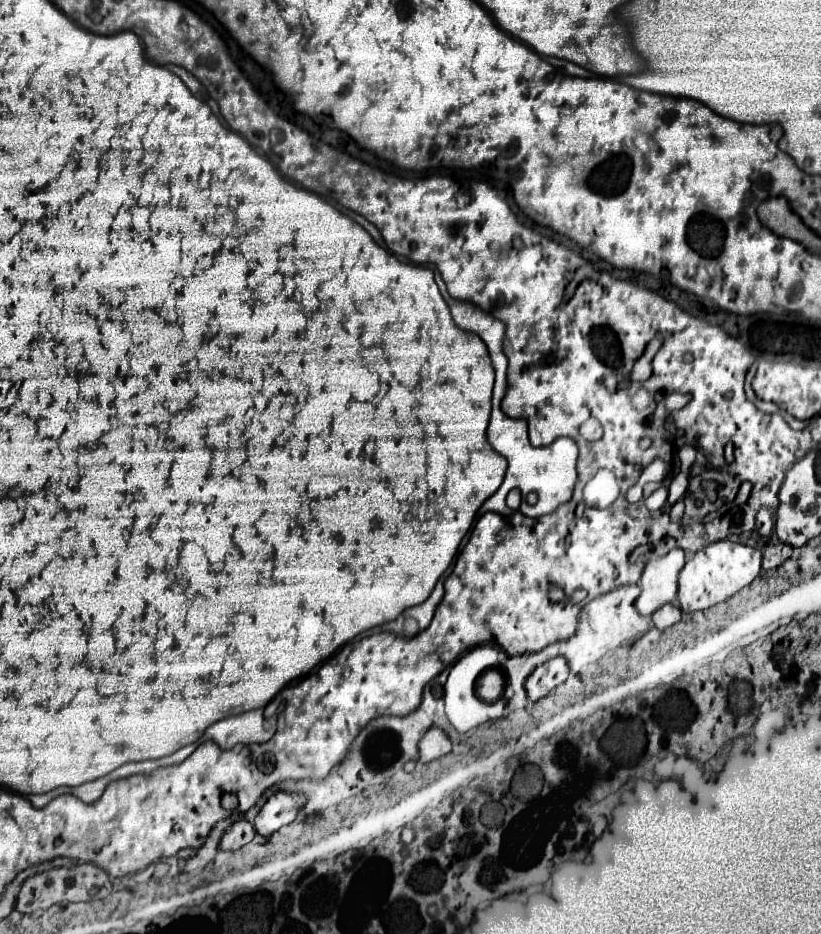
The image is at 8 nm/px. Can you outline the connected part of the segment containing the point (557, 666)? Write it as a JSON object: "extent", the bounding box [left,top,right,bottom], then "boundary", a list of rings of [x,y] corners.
{"extent":[525,656,569,700],"boundary":[[[561,656],[545,662],[543,666],[537,666],[535,672],[525,682],[527,696],[531,700],[543,698],[555,686],[559,686],[561,682],[565,682],[567,680],[567,674],[569,674],[569,666],[567,666],[567,660],[561,658]]]}

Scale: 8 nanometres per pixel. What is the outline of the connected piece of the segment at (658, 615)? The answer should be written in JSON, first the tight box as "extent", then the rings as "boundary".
{"extent":[653,604,681,630],"boundary":[[[667,604],[667,606],[661,606],[655,614],[653,614],[653,622],[659,630],[665,630],[673,624],[677,624],[681,620],[681,610],[677,604]]]}

